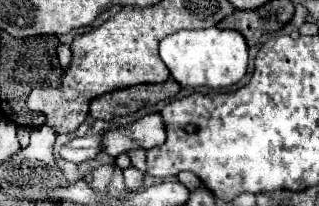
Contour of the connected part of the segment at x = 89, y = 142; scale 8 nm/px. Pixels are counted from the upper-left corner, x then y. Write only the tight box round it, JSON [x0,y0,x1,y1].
[60,136,102,162]

